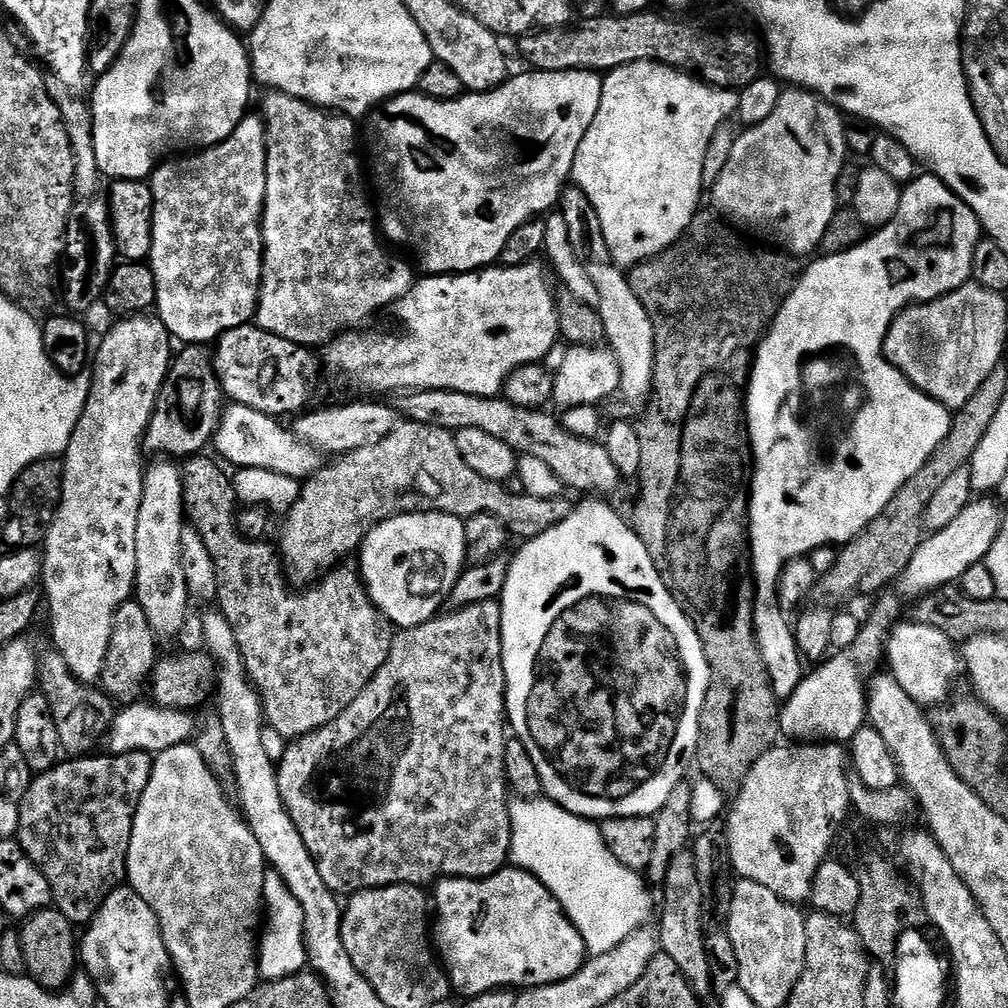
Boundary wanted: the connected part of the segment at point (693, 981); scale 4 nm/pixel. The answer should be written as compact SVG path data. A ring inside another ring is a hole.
M685 850L677 854L662 885L664 897L658 900L658 944L663 955L674 958L678 970L686 978L686 982L701 998L713 995L710 978L710 958L708 957L708 937L702 916L702 889L695 870L695 858L691 851Z

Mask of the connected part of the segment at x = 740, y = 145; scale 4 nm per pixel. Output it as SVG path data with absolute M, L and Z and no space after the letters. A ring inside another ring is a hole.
M795 86L781 91L774 114L770 114L766 122L753 124L737 135L734 150L730 150L730 162L726 162L722 174L718 174L718 182L710 190L711 207L733 229L749 237L757 236L752 238L773 249L783 250L797 258L804 258L807 252L815 253L838 207L838 174L846 167L847 160L844 159L850 156L844 137L845 127L846 120L840 109L816 93Z

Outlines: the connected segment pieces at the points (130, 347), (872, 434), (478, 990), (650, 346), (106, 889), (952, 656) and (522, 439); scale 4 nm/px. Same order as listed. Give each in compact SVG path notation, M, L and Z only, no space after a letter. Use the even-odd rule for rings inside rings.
M159 315L125 316L115 323L94 352L88 401L62 457L62 498L42 545L42 592L46 597L46 612L48 608L52 619L51 647L66 658L66 666L70 666L74 678L91 685L103 681L116 612L134 596L138 510L142 506L146 471L142 455L144 432L156 409L156 399L160 397L168 369L174 363L174 340Z
M931 174L917 175L911 184L903 185L898 214L894 214L894 218L887 226L873 231L858 246L833 256L821 255L820 260L814 261L809 268L807 265L803 269L795 288L781 304L780 313L776 315L772 327L768 329L764 339L760 341L760 347L754 353L752 375L746 389L746 431L749 441L754 442L752 455L754 488L756 484L756 496L754 492L748 506L750 572L754 577L754 611L756 614L754 626L756 627L758 650L762 650L762 662L766 662L766 670L772 683L772 689L777 700L781 702L787 700L790 694L794 694L794 690L806 675L806 668L803 668L805 665L802 663L802 657L796 645L793 625L786 613L780 609L780 602L776 598L782 570L790 561L807 557L816 548L843 546L849 540L853 540L870 521L878 518L878 514L882 514L882 510L886 510L890 498L894 498L894 494L898 494L898 490L902 490L904 483L910 478L914 478L914 474L918 474L918 470L922 470L926 458L930 458L930 454L934 454L934 450L938 450L938 446L946 438L946 434L950 434L953 413L922 390L915 388L884 357L884 339L888 336L888 328L894 322L894 318L909 304L929 304L931 300L950 294L969 283L972 275L972 263L974 262L974 250L980 239L982 239L980 220L970 210L970 206L966 206L964 200L959 200L938 177Z
M505 866L481 880L449 876L441 879L435 888L434 944L456 996L471 998L495 988L541 988L570 978L584 965L586 949L582 934L572 925L548 887L523 868Z
M575 186L565 187L560 195L558 214L566 218L570 247L574 249L578 263L582 265L582 270L586 270L590 282L594 282L594 291L598 294L596 312L602 318L604 340L618 358L619 395L625 396L632 404L640 404L643 400L645 403L652 395L656 357L656 339L650 314L646 314L646 306L638 302L634 290L630 290L627 271L613 262L610 246L606 246L606 234L602 234L602 222L598 222L598 210L594 210L590 198L586 198L584 191Z
M132 751L100 755L66 758L50 770L35 775L30 790L26 790L18 802L20 813L15 839L19 840L34 866L46 874L55 907L73 926L88 925L110 893L125 883L138 802L142 802L142 794L153 773L151 753Z
M897 623L888 633L886 664L892 667L889 668L890 675L896 679L898 686L902 686L902 690L906 690L906 694L910 694L910 698L914 698L916 704L939 706L949 699L956 671L962 668L957 645L949 636L942 634L942 630L934 630L934 626L904 623Z
M408 390L397 395L394 407L401 417L418 422L422 426L438 426L453 434L462 430L483 430L494 438L502 438L520 456L533 456L538 462L546 462L550 470L564 483L565 489L573 488L580 494L608 494L622 483L620 471L610 462L603 443L578 438L564 428L544 410L514 406L500 396L462 394L458 390Z

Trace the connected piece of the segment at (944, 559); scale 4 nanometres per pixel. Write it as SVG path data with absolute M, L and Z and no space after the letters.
M976 498L972 503L940 532L925 535L924 541L914 550L910 566L901 574L898 581L900 592L904 596L919 598L925 592L935 592L937 588L955 585L970 570L970 566L984 563L987 552L999 534L1002 508L995 499Z

